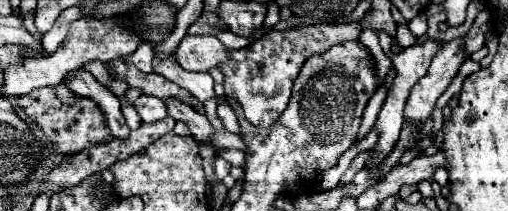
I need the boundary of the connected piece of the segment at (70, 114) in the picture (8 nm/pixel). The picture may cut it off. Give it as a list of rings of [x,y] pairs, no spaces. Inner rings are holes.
[[[53,86],[31,90],[29,94],[19,98],[19,106],[45,130],[49,142],[53,142],[53,146],[55,146],[55,152],[75,154],[75,152],[81,152],[83,148],[89,148],[93,144],[99,144],[99,142],[105,142],[111,138],[109,128],[105,126],[105,118],[95,102],[81,98],[77,104],[67,106],[57,100]]]

